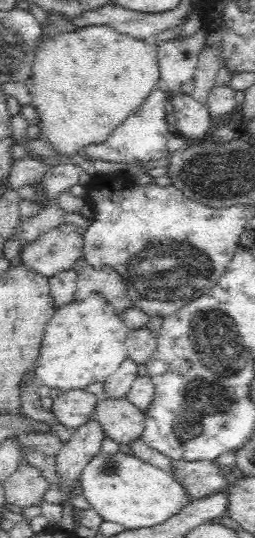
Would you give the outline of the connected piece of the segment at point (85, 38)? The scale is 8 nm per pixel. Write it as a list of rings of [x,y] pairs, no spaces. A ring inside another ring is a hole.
[[[108,25],[78,27],[39,39],[31,73],[26,80],[32,106],[38,114],[41,136],[56,149],[57,156],[76,156],[83,147],[104,142],[126,117],[138,110],[141,102],[161,84],[157,41],[120,34]]]

